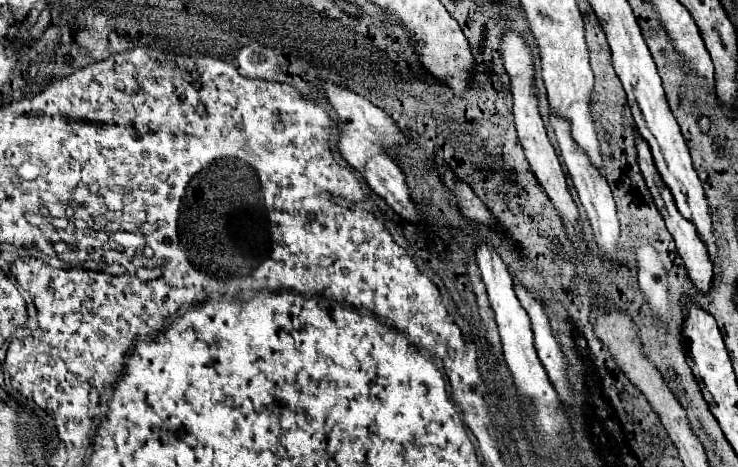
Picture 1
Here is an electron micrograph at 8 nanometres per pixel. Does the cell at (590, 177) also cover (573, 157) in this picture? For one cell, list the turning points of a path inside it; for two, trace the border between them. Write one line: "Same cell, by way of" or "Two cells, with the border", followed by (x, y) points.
Same cell, by way of (578, 169)

